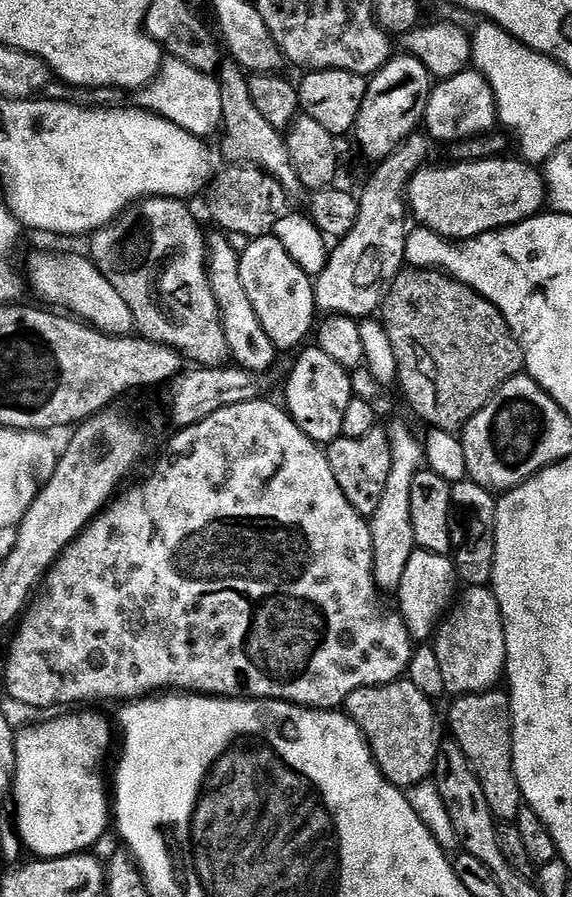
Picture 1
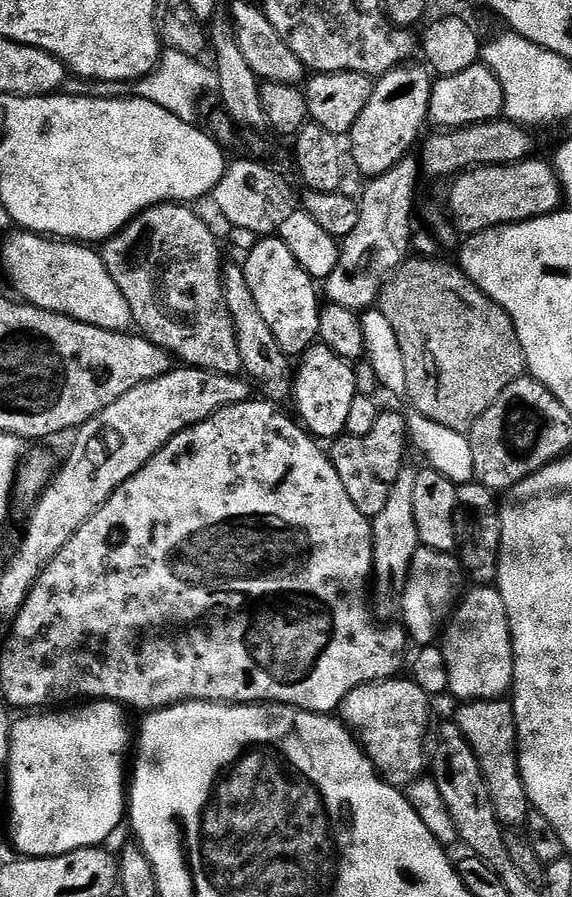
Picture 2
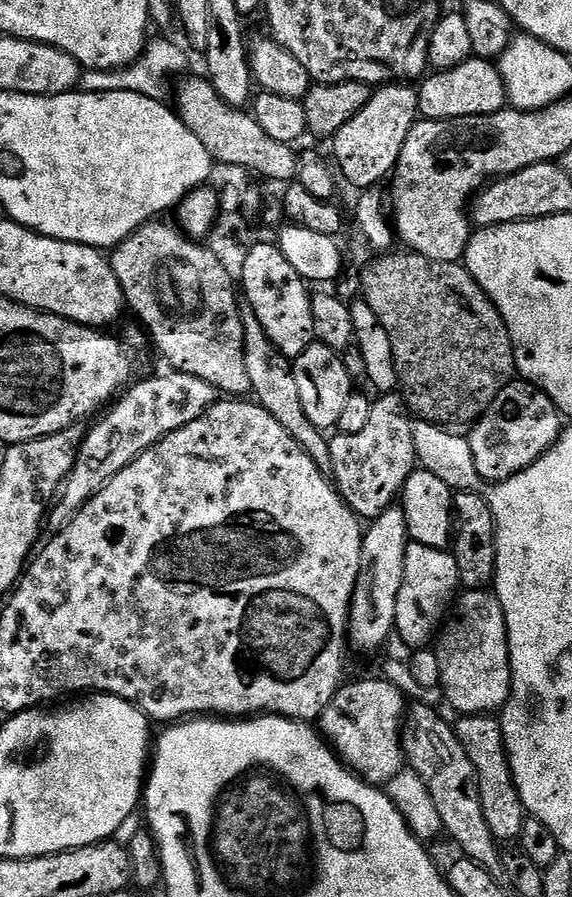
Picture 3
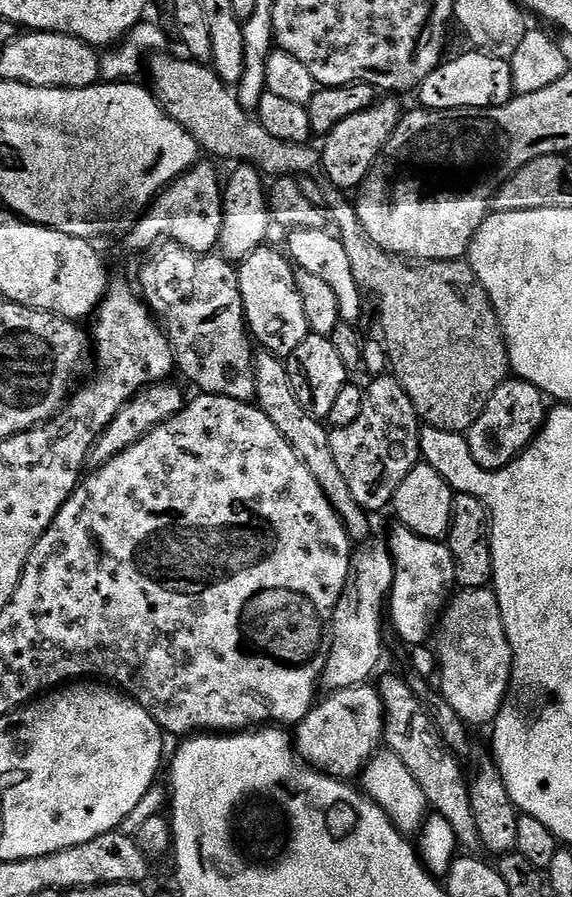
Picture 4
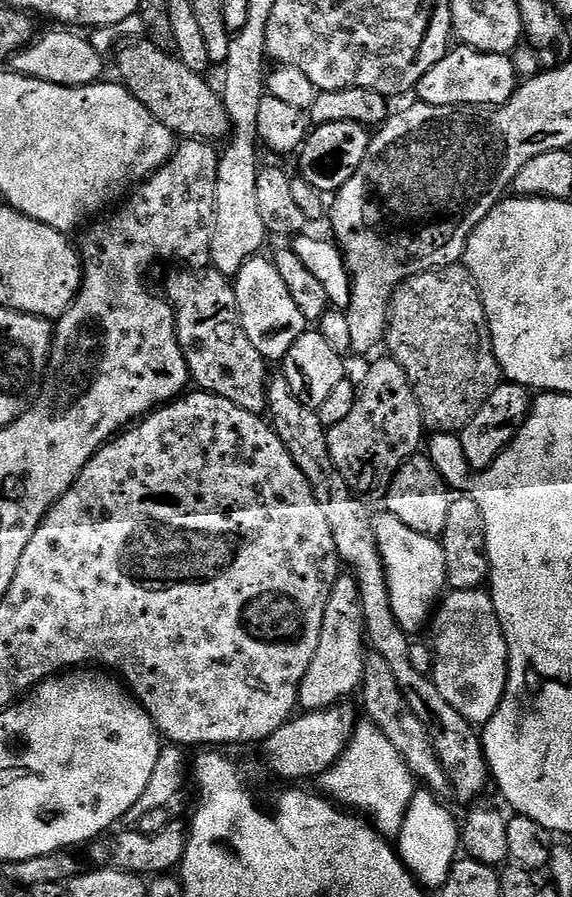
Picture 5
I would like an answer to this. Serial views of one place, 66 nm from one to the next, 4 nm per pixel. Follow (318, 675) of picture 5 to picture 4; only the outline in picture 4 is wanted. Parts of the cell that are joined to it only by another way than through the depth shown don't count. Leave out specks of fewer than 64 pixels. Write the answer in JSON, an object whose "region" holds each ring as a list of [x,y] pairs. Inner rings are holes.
{"region":[[[378,536],[373,537],[353,551],[346,586],[343,587],[343,592],[339,596],[336,614],[330,629],[328,661],[322,677],[323,687],[325,689],[328,687],[329,693],[369,683],[373,679],[371,676],[377,675],[376,667],[379,666],[380,659],[384,656],[384,624],[386,628],[384,611],[388,597],[391,595],[393,580],[395,580],[394,560],[389,543],[385,539],[380,540]]]}

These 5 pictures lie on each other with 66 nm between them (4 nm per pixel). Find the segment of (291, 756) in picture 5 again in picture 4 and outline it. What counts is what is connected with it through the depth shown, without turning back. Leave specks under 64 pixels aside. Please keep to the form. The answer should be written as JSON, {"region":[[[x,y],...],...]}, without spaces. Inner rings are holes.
{"region":[[[371,683],[350,686],[325,697],[295,725],[294,747],[305,765],[337,778],[359,777],[384,739],[382,698]]]}

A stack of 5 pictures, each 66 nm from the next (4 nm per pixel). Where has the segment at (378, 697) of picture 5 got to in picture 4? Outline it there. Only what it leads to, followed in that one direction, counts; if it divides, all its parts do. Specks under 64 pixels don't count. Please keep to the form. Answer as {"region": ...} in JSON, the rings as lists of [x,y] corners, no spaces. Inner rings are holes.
{"region":[[[383,674],[376,684],[379,696],[382,698],[384,710],[384,739],[385,747],[398,756],[403,765],[413,774],[422,792],[426,794],[429,805],[439,814],[451,817],[456,810],[453,798],[467,799],[470,786],[467,777],[460,766],[461,761],[454,752],[446,747],[440,739],[435,724],[423,709],[423,704],[407,681],[392,674]]]}

